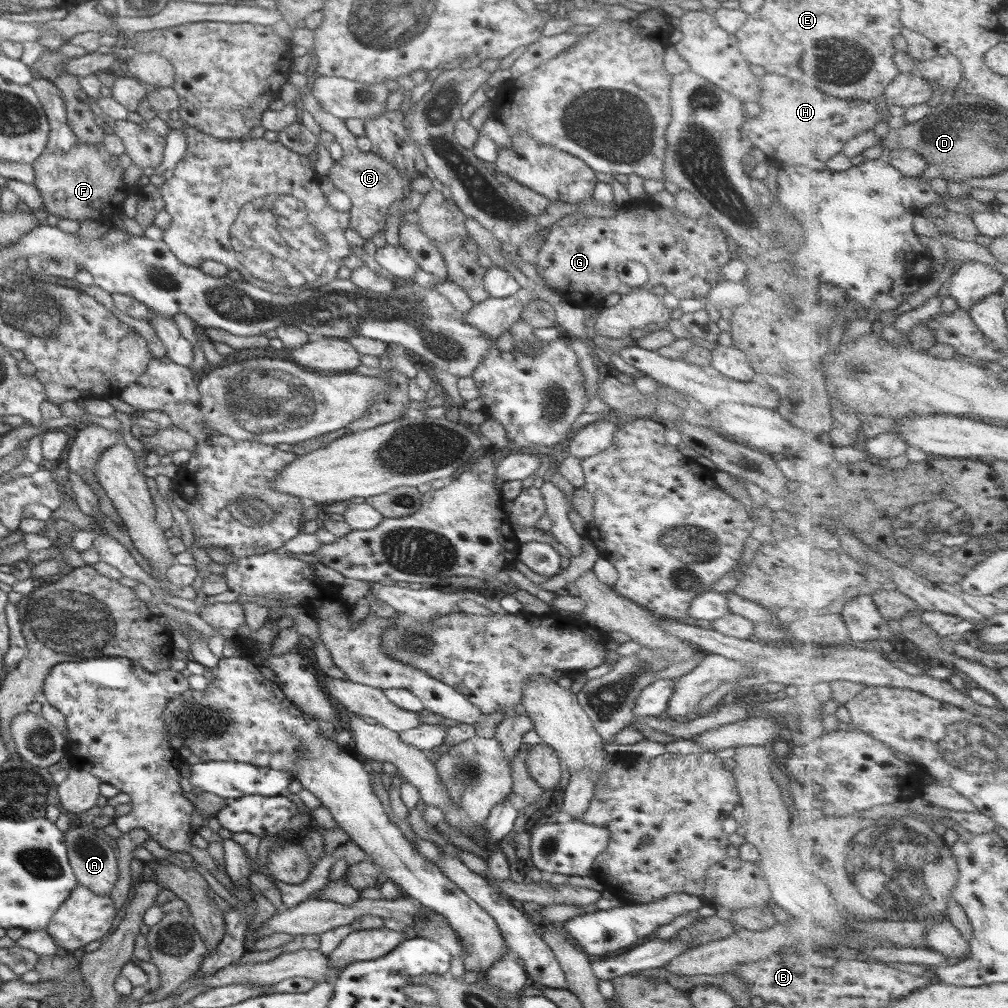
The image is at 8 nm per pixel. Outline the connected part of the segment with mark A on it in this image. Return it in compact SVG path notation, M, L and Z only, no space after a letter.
M81 822L64 830L62 835L77 885L84 886L98 895L109 894L115 880L118 879L118 860L113 848L107 845L106 833L100 833L91 824Z

